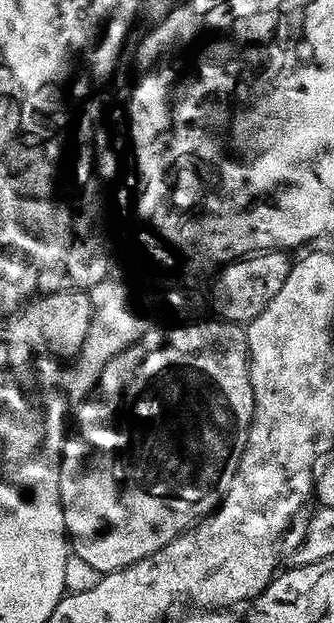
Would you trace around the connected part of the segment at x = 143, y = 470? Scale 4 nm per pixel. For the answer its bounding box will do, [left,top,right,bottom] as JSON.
[60,317,254,572]

